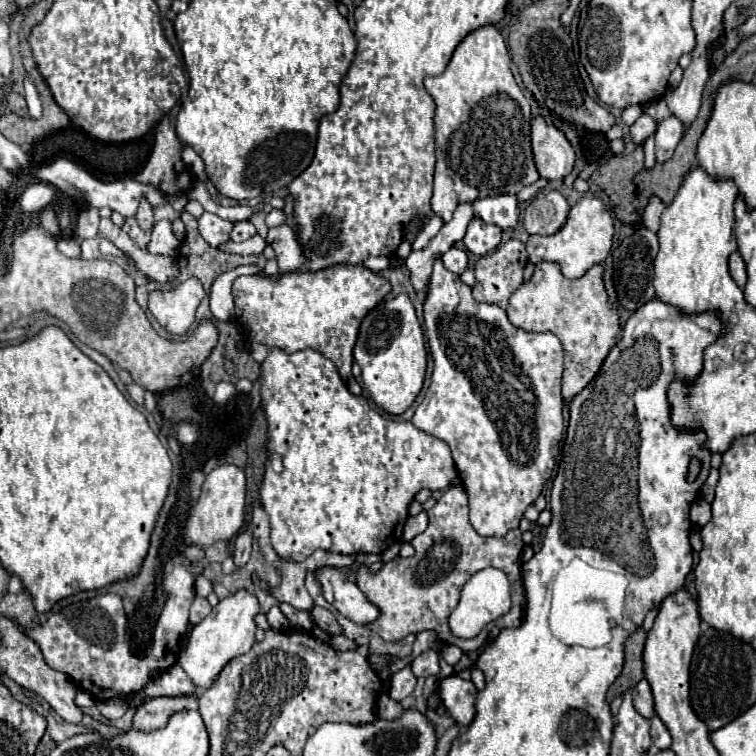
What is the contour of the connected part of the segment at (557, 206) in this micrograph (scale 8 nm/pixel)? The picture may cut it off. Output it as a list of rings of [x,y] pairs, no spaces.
[[[543,189],[525,209],[523,227],[531,235],[553,235],[567,221],[567,213],[567,199],[559,191]]]

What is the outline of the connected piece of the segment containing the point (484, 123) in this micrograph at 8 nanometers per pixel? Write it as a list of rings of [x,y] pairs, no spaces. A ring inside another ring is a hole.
[[[481,27],[469,33],[455,49],[447,69],[437,77],[425,79],[427,93],[437,103],[435,113],[435,145],[437,145],[437,165],[433,180],[431,207],[445,223],[451,221],[455,209],[461,203],[471,203],[479,199],[479,189],[475,183],[483,183],[483,195],[515,195],[523,187],[539,179],[533,153],[531,153],[531,109],[521,87],[509,69],[511,55],[505,47],[505,39],[493,27]]]

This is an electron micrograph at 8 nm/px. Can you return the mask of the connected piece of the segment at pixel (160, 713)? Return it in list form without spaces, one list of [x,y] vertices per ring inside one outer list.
[[[157,697],[137,707],[133,729],[151,733],[167,725],[169,717],[181,709],[197,709],[197,697]]]

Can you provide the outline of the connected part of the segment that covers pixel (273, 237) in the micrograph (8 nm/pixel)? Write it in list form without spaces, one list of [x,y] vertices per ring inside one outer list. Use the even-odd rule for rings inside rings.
[[[279,225],[269,229],[267,245],[275,249],[279,275],[301,271],[301,245],[297,245],[297,235],[291,227]]]

